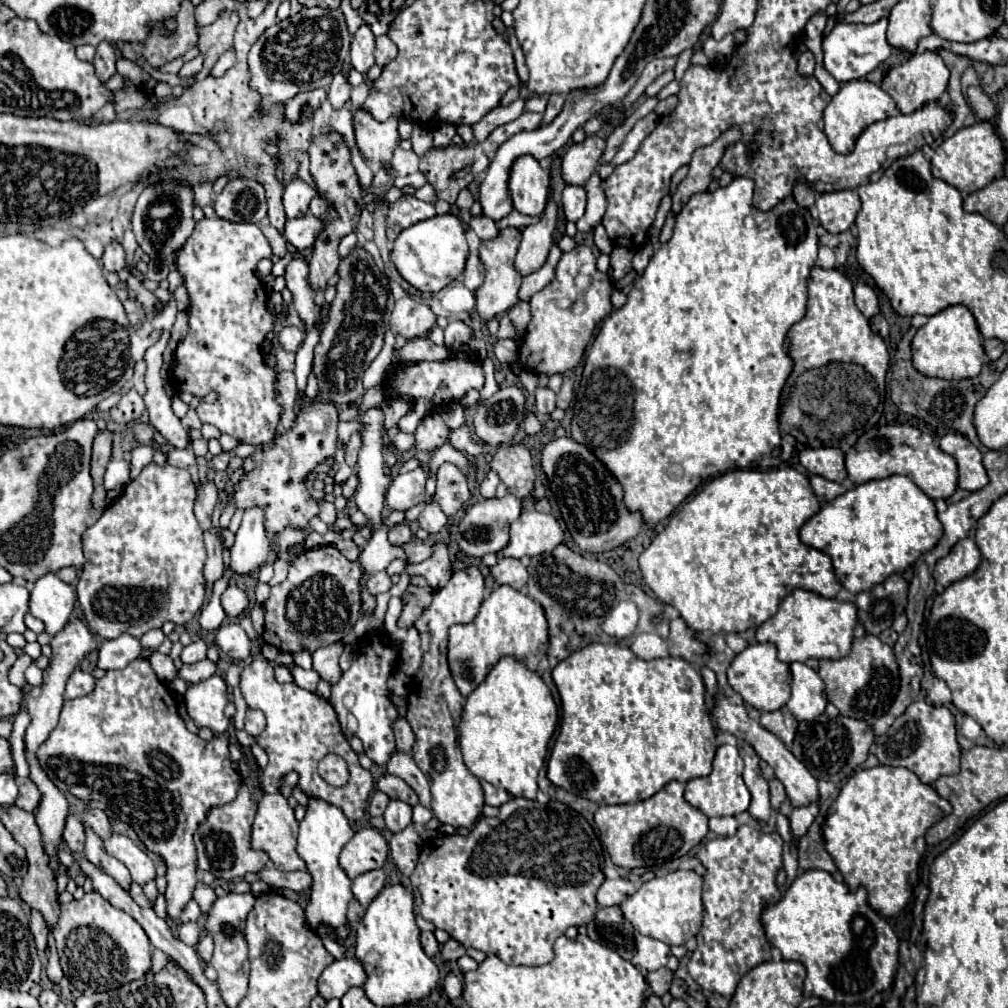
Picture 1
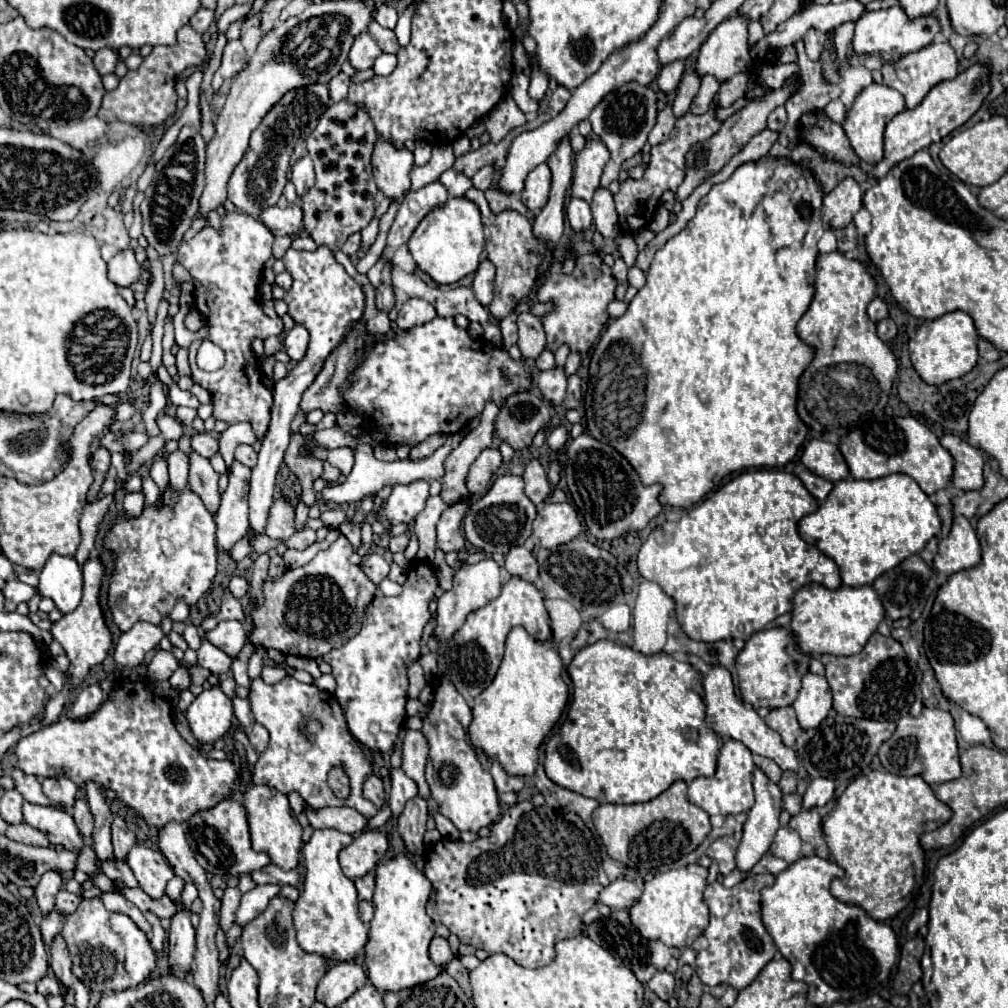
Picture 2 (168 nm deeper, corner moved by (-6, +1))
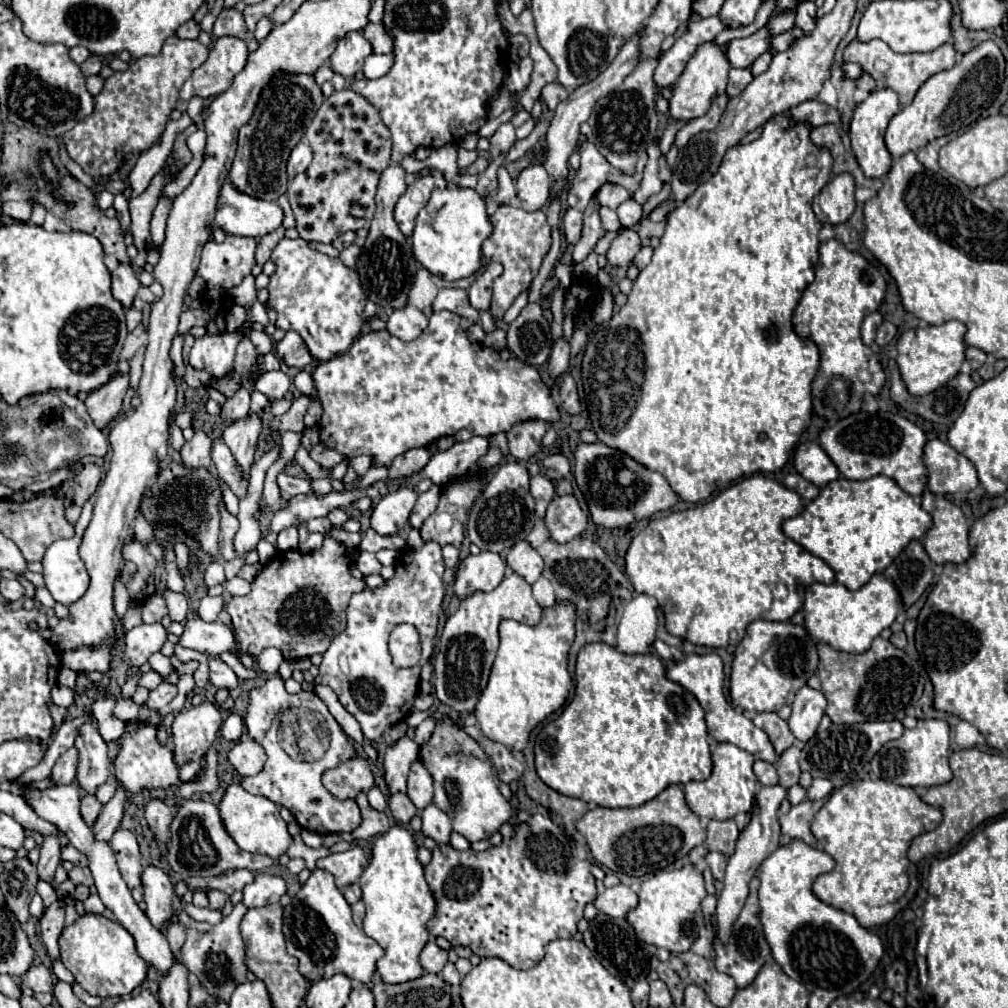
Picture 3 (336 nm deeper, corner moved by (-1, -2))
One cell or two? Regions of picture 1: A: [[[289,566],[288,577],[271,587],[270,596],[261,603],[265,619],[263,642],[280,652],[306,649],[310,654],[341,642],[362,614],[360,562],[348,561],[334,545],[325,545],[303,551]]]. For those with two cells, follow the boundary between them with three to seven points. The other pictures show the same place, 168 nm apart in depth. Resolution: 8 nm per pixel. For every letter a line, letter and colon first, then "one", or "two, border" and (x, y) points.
A: one

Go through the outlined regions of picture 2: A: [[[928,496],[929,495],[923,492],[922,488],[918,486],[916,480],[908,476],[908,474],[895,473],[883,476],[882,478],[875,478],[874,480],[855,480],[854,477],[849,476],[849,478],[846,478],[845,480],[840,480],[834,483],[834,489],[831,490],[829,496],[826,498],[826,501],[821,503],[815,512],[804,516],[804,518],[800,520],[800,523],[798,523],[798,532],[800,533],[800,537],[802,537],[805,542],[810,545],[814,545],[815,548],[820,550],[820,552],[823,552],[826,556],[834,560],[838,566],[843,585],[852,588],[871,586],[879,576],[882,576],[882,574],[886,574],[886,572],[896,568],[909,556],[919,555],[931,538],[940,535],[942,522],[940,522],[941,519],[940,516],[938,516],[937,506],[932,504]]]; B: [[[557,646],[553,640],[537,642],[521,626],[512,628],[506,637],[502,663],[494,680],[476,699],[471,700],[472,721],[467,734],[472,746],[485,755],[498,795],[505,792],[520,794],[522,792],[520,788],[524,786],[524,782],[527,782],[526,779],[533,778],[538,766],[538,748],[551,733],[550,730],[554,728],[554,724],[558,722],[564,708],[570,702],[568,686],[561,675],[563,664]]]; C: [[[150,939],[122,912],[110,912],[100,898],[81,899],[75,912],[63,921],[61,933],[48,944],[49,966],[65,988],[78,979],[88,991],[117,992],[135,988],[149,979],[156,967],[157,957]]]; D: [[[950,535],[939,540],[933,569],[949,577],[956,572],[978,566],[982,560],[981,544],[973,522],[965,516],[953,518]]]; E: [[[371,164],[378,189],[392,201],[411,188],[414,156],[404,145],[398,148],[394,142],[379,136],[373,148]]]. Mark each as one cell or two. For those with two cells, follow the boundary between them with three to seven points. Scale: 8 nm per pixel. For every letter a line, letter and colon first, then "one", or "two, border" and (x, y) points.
A: one
B: two, border (488, 762), (495, 760), (509, 775), (526, 778)
C: two, border (61, 932), (71, 960), (70, 970), (75, 978)
D: one
E: one

